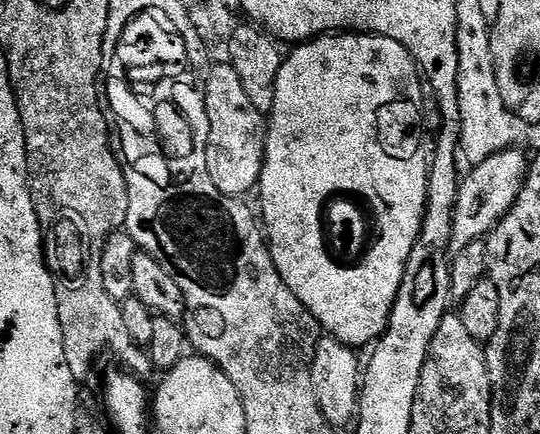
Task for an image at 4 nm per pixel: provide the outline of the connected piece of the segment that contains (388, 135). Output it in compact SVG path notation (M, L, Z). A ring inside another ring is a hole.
M331 33L329 35L319 35L316 39L307 39L306 42L297 44L291 51L294 52L292 52L291 55L289 52L289 54L283 58L282 69L277 77L276 105L272 105L272 109L268 113L266 159L263 161L262 176L256 188L256 195L262 198L262 215L260 211L260 219L264 224L264 238L269 246L272 261L276 265L276 269L280 273L284 285L288 285L288 289L292 289L292 293L296 293L298 300L306 306L308 313L312 313L312 317L316 317L319 328L321 328L329 338L338 339L346 347L361 349L361 347L367 346L366 348L369 348L371 344L381 339L383 333L386 332L386 326L390 320L394 302L400 293L400 285L404 281L404 273L406 272L408 259L412 257L412 249L420 237L422 222L426 216L426 190L428 189L428 181L430 180L430 165L432 159L428 154L428 143L426 147L426 135L422 132L422 111L418 108L422 103L424 79L420 74L419 64L414 62L414 58L411 57L408 53L408 49L404 45L400 45L400 41L392 41L388 37L380 37L379 35L364 35L361 33Z

